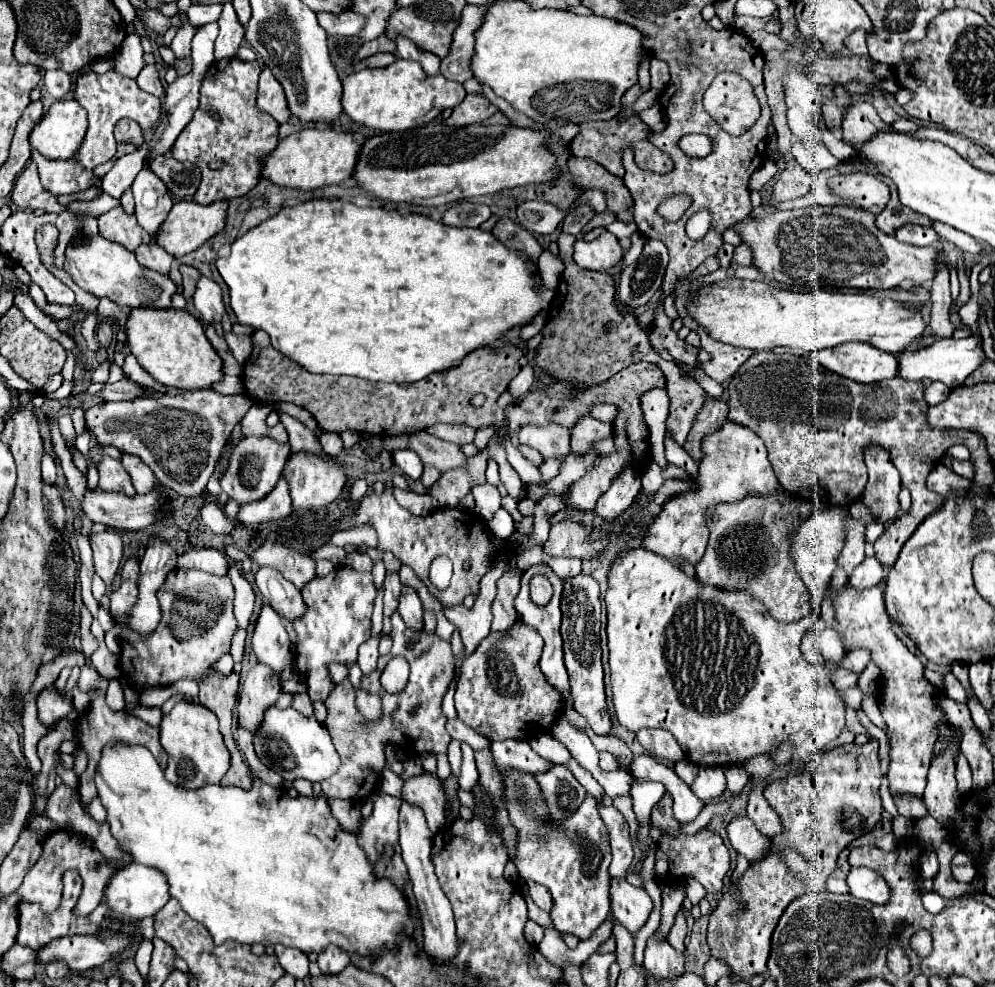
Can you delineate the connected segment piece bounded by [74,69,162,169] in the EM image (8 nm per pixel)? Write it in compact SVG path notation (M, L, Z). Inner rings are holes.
M112 69L104 75L96 75L96 73L86 73L78 79L78 83L74 85L74 99L86 109L88 113L88 133L86 139L80 147L80 151L74 155L76 161L80 161L80 165L84 169L94 169L100 163L106 163L108 159L114 157L116 153L116 141L114 141L114 125L118 123L118 119L130 117L134 121L140 123L144 133L154 131L160 115L162 115L162 101L154 95L144 93L138 85L136 79L126 79L120 77L118 73L114 73Z

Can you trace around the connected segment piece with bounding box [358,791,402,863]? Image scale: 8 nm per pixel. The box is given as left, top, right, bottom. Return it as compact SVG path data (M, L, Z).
M382 791L374 795L374 811L368 819L364 819L362 829L358 833L358 843L366 851L370 863L374 863L382 855L384 843L398 843L398 809L400 799L390 797Z

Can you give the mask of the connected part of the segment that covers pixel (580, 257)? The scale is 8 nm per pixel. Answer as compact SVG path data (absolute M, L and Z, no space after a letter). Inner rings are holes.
M608 231L600 233L592 241L578 239L574 243L574 261L584 269L606 271L606 269L618 265L622 257L624 257L624 253L622 253L618 239Z

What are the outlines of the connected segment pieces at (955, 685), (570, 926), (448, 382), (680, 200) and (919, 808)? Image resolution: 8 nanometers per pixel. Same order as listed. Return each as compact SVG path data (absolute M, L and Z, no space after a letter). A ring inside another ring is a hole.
M948 673L944 675L944 693L950 697L950 699L956 699L958 703L968 703L968 693L966 689L960 685L960 681Z
M510 769L500 771L500 775L504 805L510 817L510 825L516 829L514 865L518 875L548 887L554 901L550 919L558 933L570 933L578 939L588 939L610 913L608 865L612 855L608 851L608 831L596 807L598 801L588 795L578 811L574 811L562 823L552 823L533 775Z
M254 331L252 335L254 351L244 365L244 393L260 403L290 401L306 411L310 411L322 431L342 433L352 429L360 435L392 437L404 433L416 433L436 423L464 423L474 429L494 425L498 431L506 427L506 417L502 407L498 407L498 397L508 389L512 377L520 371L518 359L524 355L522 347L504 343L496 347L482 347L464 357L456 369L432 373L416 383L376 383L364 381L360 377L342 375L314 375L304 371L296 361L280 355L264 331ZM474 395L486 395L482 407L474 407L470 399Z
M678 193L678 195L672 195L668 197L668 201L664 205L660 205L658 213L666 219L666 221L678 221L682 217L682 213L690 207L690 201L692 197L686 195L686 193Z
M894 795L894 803L896 803L898 813L904 815L906 819L922 819L928 815L922 799L916 799L910 795Z

